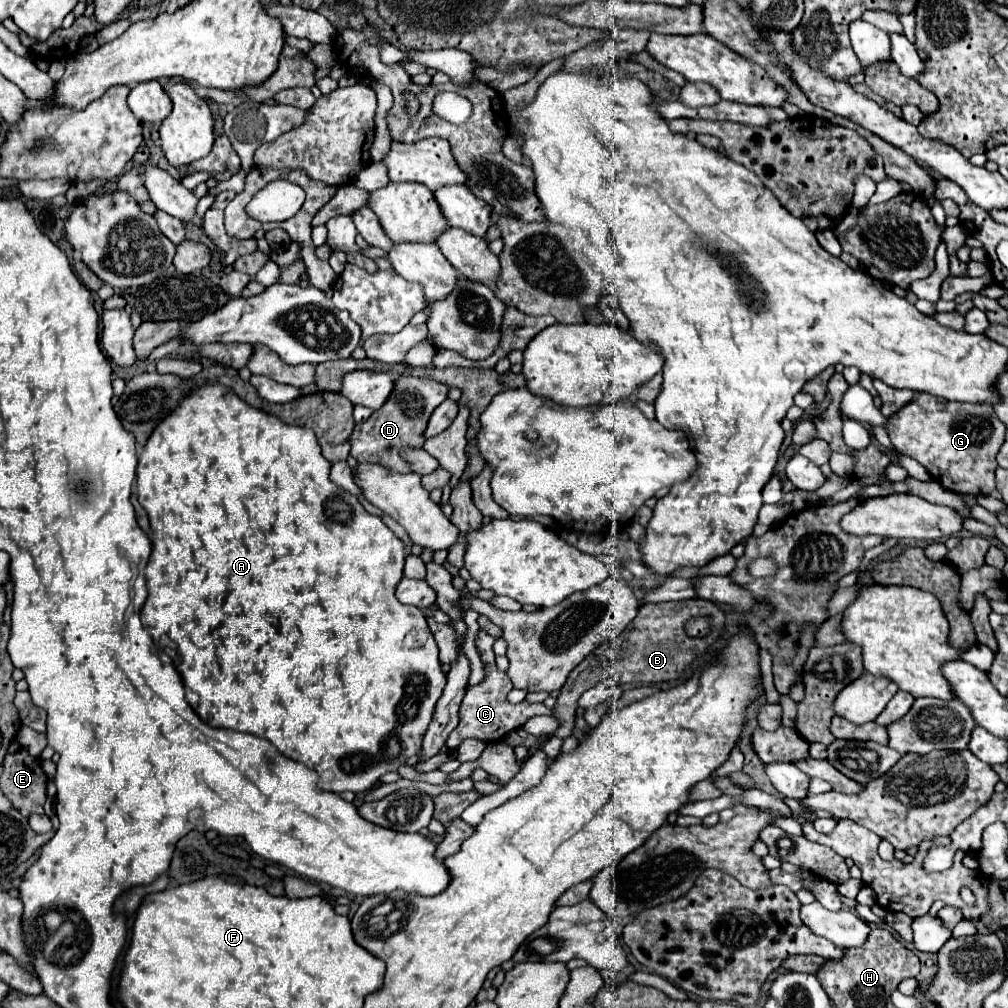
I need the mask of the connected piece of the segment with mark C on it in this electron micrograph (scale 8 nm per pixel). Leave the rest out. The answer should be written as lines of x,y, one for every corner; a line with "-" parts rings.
484,629
478,631
478,653
482,657
482,663
486,667
486,677
480,685
476,685
474,689
466,689
466,695
462,699
462,707
460,707
460,723
458,727
450,733
446,745
448,749
456,749
460,745
462,739
466,737
476,737
480,741
500,741
502,737
506,737
510,731
522,727
530,717
534,715
548,715
550,709
546,705
510,705
506,695
512,691
512,681
508,679
506,673
500,673
496,669
494,663
494,645
496,637
488,635

